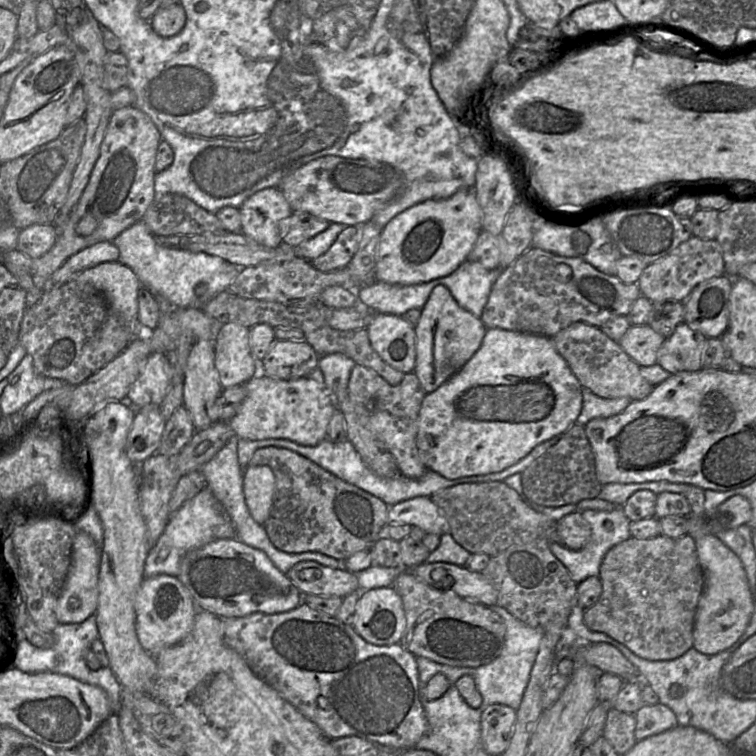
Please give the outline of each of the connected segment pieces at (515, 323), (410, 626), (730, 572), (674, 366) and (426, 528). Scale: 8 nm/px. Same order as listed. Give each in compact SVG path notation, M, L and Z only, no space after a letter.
M531 247L502 271L492 287L480 318L487 329L503 329L553 337L575 322L600 328L612 317L628 315L640 295L638 283L625 284L616 275L605 274L580 258L563 257Z
M402 571L392 587L402 599L406 627L400 644L415 657L425 657L436 663L476 668L495 660L502 652L506 636L506 626L502 618L489 607L464 600L453 592L433 589L414 577L410 571Z
M715 535L695 539L704 571L704 589L698 602L693 630L693 647L707 655L729 649L748 627L754 611L745 569L739 557Z
M683 322L661 345L657 364L671 375L700 370L707 339L700 331Z
M415 497L391 506L386 526L400 524L418 527L426 534L436 534L440 537L450 533L448 521L429 497Z

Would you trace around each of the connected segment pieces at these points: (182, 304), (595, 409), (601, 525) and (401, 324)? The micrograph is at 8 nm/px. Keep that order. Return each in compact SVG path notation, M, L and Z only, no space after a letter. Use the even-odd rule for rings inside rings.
M142 219L123 230L113 242L119 250L119 261L136 273L141 285L178 308L203 309L217 294L229 290L229 285L241 270L240 266L219 256L161 245ZM199 285L207 287L200 297L195 293Z
M584 387L582 388L582 396L582 409L577 417L576 424L583 426L592 419L607 418L619 414L632 402L632 399L627 397L602 398Z
M617 506L611 511L584 510L581 513L592 529L591 539L584 548L574 551L561 542L550 543L551 552L563 563L577 584L591 576L599 577L600 566L606 553L613 546L632 537L629 528L630 520L624 514L622 506Z
M376 314L366 330L371 346L380 358L407 374L414 372L416 363L414 327L403 316Z

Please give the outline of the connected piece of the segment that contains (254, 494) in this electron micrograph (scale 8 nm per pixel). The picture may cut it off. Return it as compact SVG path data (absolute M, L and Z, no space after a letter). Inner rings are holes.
M248 466L243 471L243 492L252 518L261 525L267 521L273 504L275 477L268 466Z

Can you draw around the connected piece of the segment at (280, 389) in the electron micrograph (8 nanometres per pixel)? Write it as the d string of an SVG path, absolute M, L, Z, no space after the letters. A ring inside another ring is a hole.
M260 369L259 373L247 381L248 394L241 407L229 420L238 438L248 440L287 439L304 446L314 446L327 438L327 427L337 406L333 395L326 386L304 377L293 380L280 380L270 377Z

